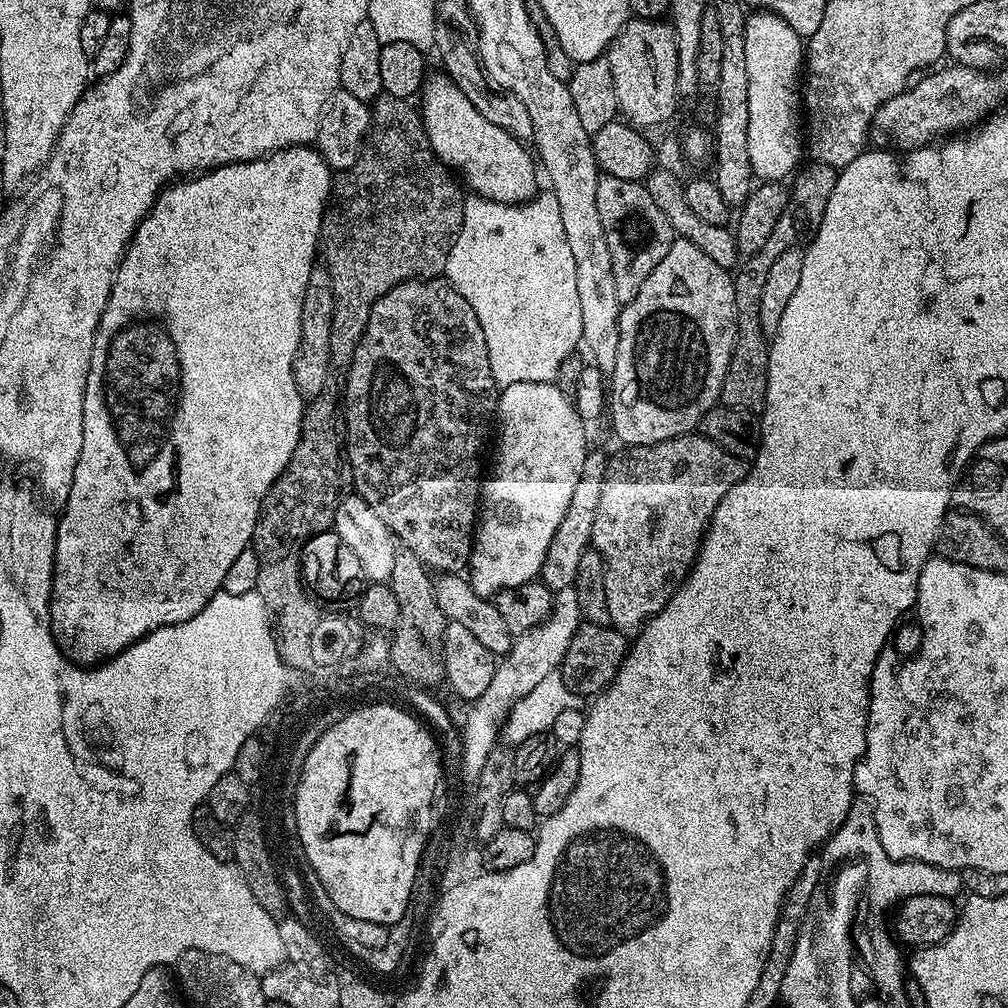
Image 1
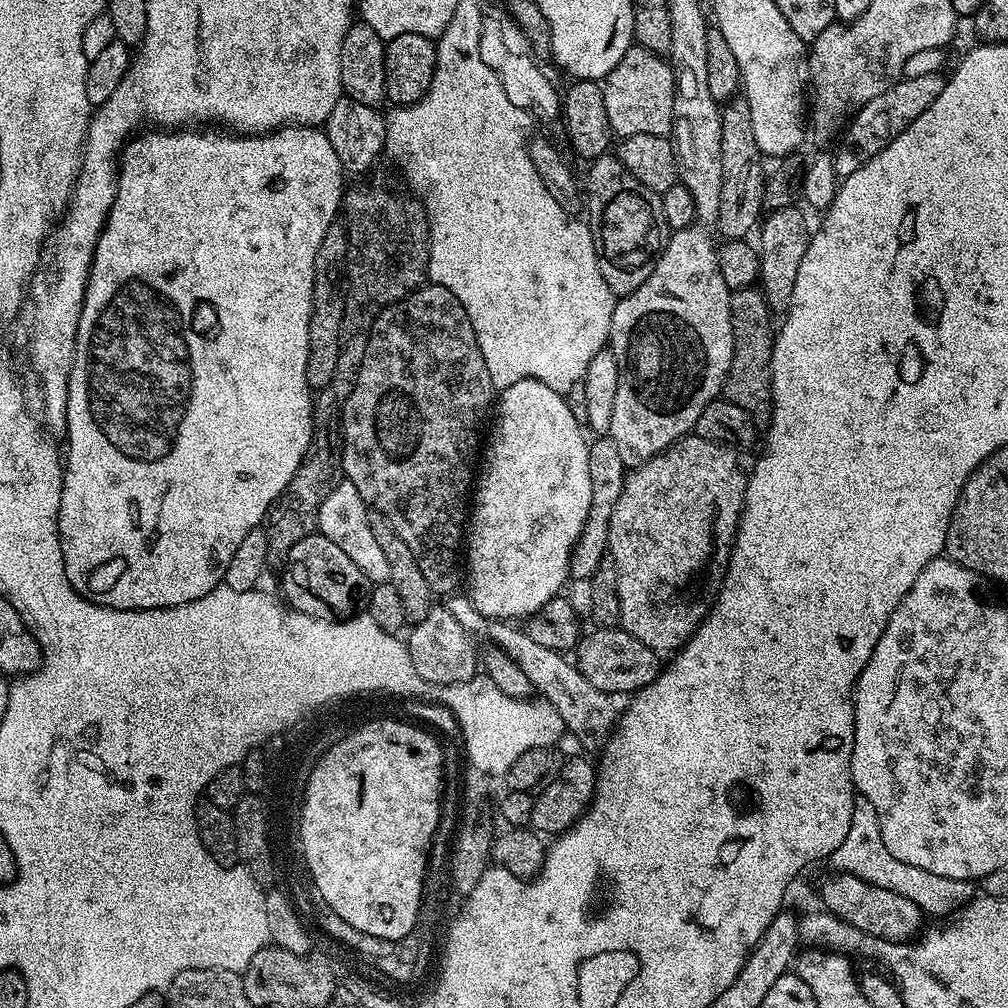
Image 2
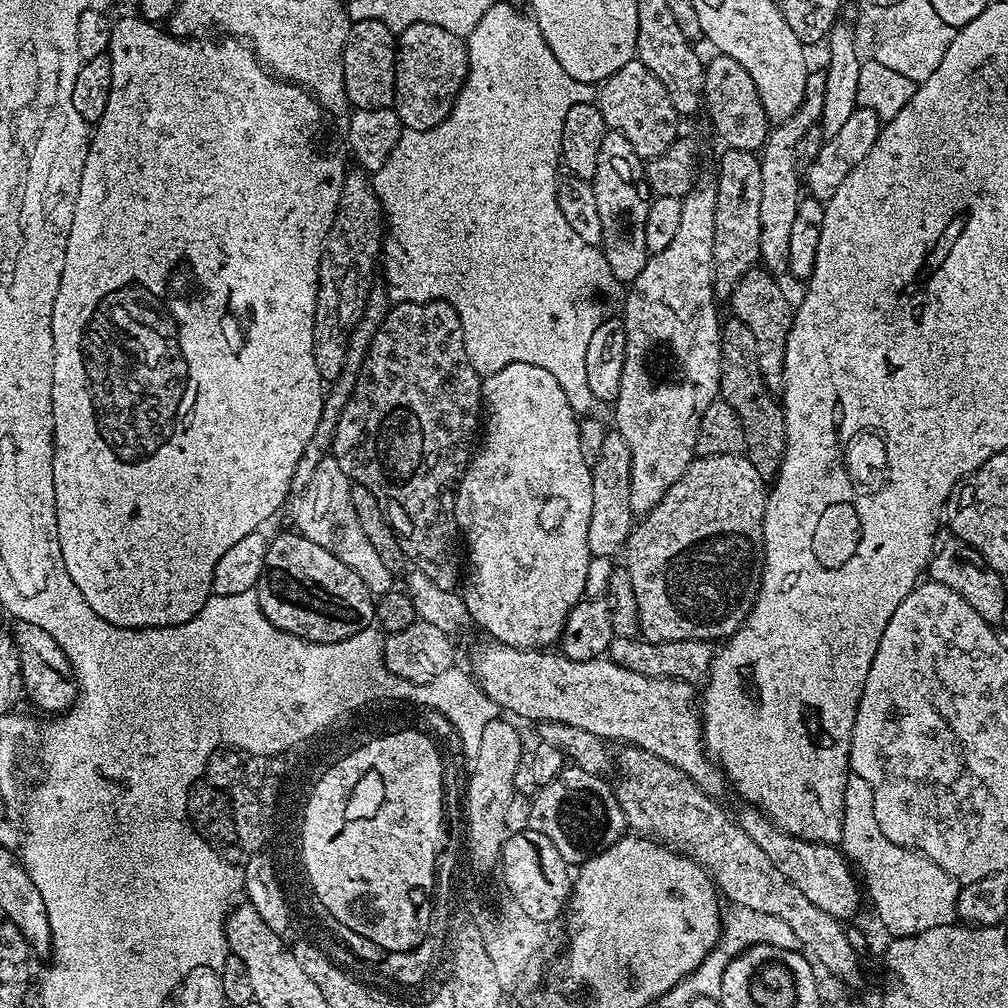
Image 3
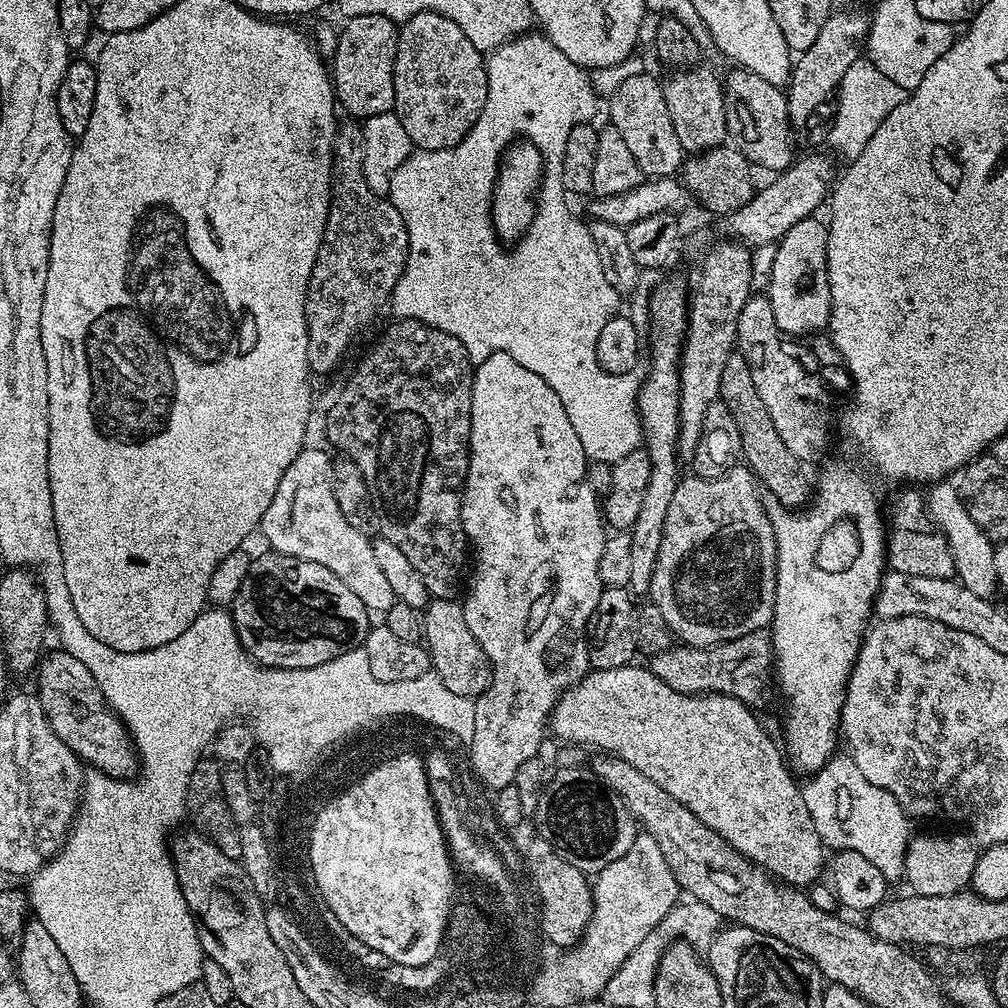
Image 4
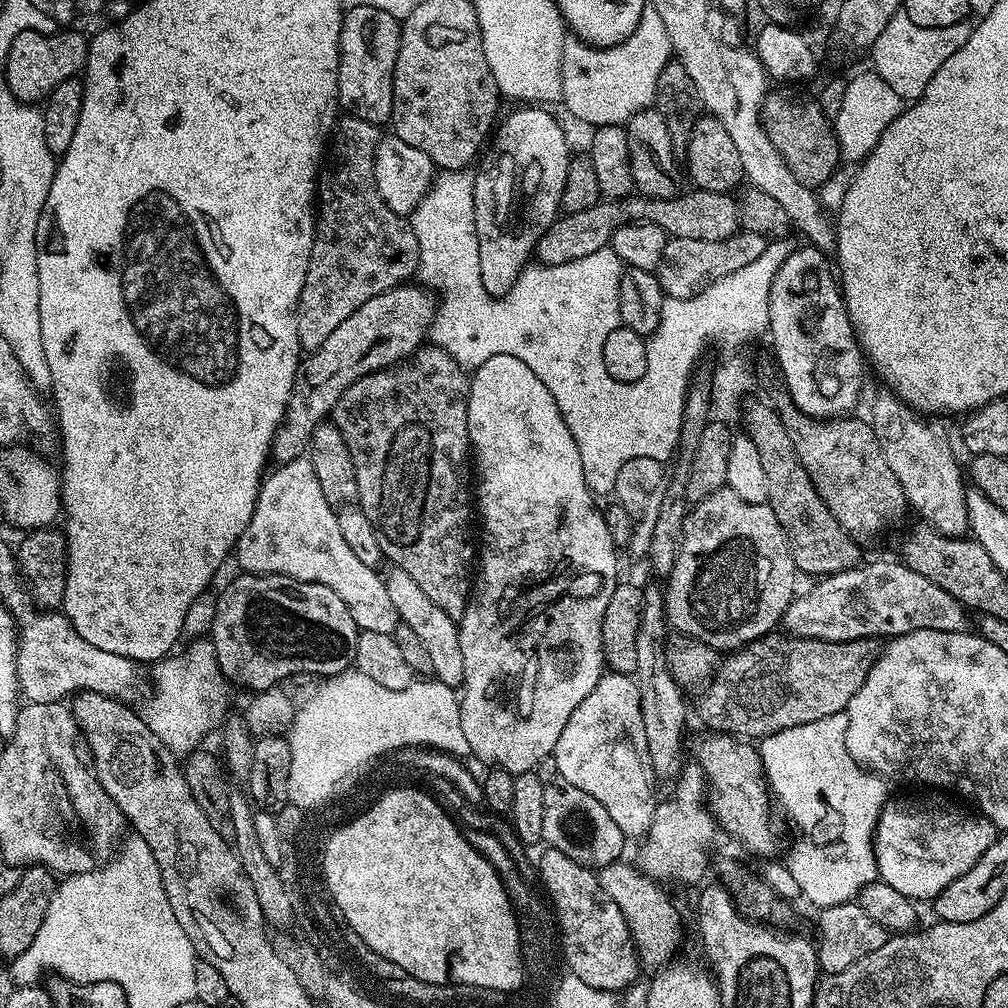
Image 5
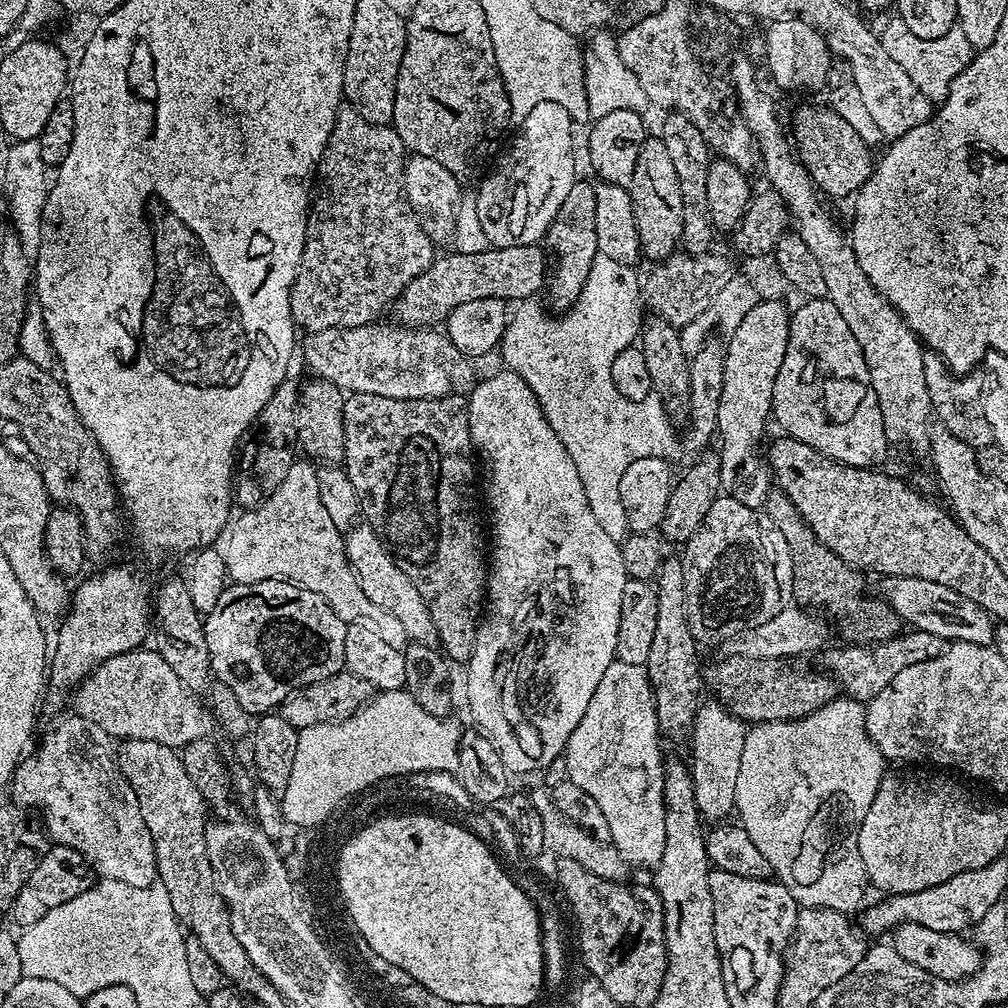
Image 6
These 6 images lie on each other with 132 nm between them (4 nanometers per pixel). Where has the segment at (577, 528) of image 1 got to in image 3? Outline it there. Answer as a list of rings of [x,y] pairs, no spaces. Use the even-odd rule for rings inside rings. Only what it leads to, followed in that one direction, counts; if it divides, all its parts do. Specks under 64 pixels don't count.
[[[609,431],[606,442],[602,442],[602,454],[598,454],[590,467],[594,506],[590,510],[590,526],[586,534],[588,552],[593,557],[615,557],[623,549],[634,523],[634,514],[630,510],[630,448],[619,432]]]

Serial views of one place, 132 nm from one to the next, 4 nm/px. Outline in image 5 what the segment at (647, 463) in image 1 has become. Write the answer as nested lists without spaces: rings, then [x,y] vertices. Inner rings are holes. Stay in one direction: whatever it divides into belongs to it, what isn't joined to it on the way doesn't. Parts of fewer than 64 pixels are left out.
[[[725,486],[710,494],[710,498],[691,505],[682,526],[674,566],[662,592],[664,614],[677,633],[692,636],[717,650],[735,650],[751,640],[767,637],[771,633],[768,631],[783,621],[784,612],[798,592],[796,576],[796,559],[792,556],[787,534],[778,518],[774,518],[772,507],[768,503],[743,501],[734,490]]]

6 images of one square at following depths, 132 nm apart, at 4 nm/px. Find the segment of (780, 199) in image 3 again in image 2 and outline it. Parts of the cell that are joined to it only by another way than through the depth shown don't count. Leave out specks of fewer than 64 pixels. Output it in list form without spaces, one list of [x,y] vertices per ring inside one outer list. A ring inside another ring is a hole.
[[[789,206],[769,211],[759,225],[758,236],[759,232],[760,278],[758,284],[773,313],[784,314],[787,313],[794,298],[794,282],[798,282],[798,266],[802,266],[802,258],[806,258],[810,227],[808,228],[803,214],[796,209],[796,206]]]

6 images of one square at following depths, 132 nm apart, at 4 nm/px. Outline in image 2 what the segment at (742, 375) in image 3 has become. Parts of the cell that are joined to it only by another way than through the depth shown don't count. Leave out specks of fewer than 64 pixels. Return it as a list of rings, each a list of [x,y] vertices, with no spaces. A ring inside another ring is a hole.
[[[759,287],[737,288],[730,298],[730,322],[734,334],[734,354],[728,376],[724,379],[723,399],[742,406],[758,426],[772,421],[772,341],[774,313]]]

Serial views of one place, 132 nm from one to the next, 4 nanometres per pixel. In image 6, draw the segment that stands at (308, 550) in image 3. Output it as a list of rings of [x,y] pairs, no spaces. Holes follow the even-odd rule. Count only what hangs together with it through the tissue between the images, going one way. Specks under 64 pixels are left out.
[[[290,580],[229,583],[222,598],[218,598],[218,606],[207,612],[203,621],[206,650],[210,650],[211,675],[216,676],[219,683],[230,686],[242,710],[249,714],[271,713],[290,693],[345,671],[349,621],[338,618],[322,594],[314,594],[314,590],[306,590]]]

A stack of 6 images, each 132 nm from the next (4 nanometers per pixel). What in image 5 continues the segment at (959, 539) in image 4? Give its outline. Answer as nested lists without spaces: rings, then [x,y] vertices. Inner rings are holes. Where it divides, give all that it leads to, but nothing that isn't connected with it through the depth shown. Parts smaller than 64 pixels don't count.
[[[883,391],[872,400],[870,423],[886,463],[890,470],[894,470],[898,482],[902,482],[911,511],[917,512],[923,523],[942,535],[963,537],[969,531],[964,497],[966,480],[962,468],[956,465],[956,456],[952,453],[952,444],[943,426],[905,404],[896,397],[895,392]]]

